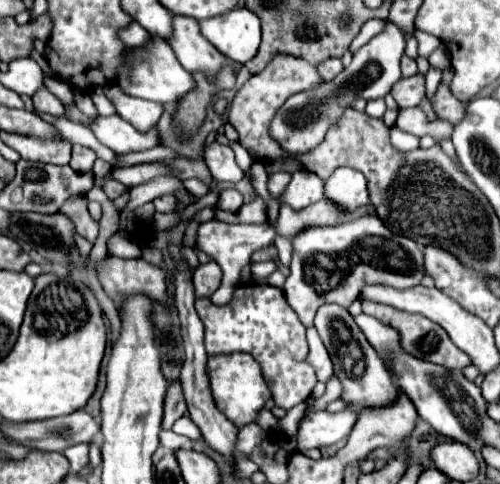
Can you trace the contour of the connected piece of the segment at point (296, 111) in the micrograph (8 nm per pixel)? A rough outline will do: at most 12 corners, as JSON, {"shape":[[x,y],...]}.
{"shape":[[396,24],[334,80],[292,94],[270,136],[292,156],[314,150],[354,100],[384,98],[400,76]]}

